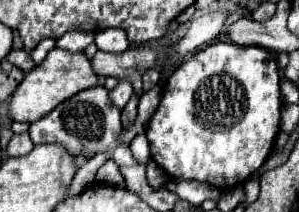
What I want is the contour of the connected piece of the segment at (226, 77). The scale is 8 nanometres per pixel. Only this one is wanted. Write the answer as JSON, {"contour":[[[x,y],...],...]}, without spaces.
{"contour":[[[214,42],[184,60],[170,74],[160,104],[152,114],[146,136],[152,160],[172,178],[206,182],[216,188],[236,186],[254,174],[274,148],[280,130],[280,70],[276,54],[260,46],[236,46],[232,42]]]}

